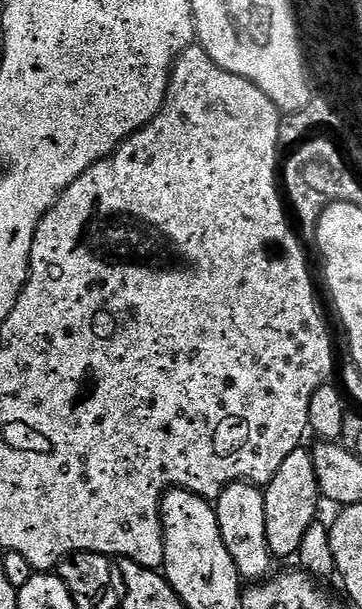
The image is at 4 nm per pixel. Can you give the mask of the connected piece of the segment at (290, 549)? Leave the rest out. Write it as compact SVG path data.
M304 447L296 448L264 487L264 517L268 550L275 558L292 558L299 552L306 529L317 518L319 487L313 472L311 452Z

